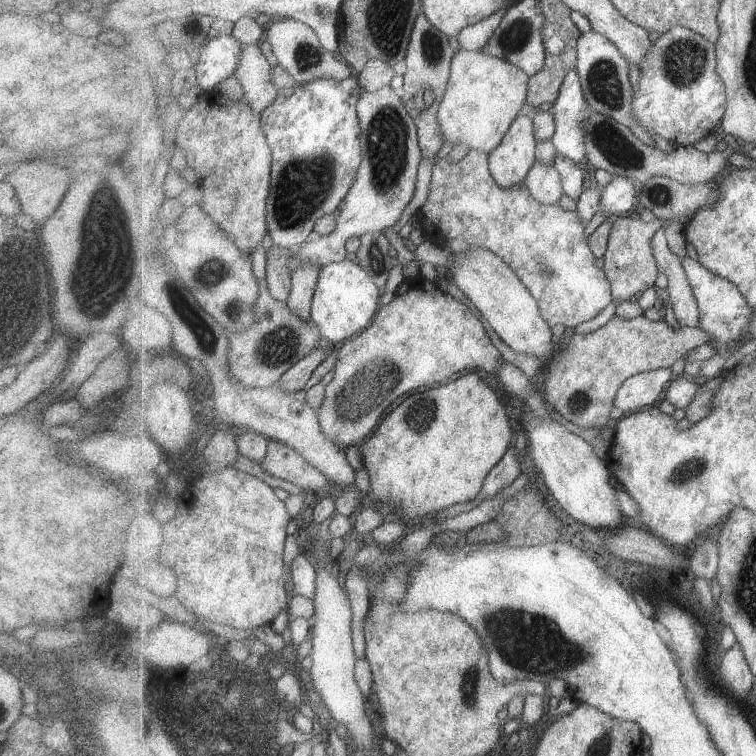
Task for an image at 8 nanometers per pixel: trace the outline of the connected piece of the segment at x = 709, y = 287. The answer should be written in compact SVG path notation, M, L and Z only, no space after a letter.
M685 257L683 266L689 276L694 295L697 297L698 305L701 313L699 320L699 328L709 332L713 336L713 340L709 342L717 354L723 358L728 358L743 344L751 340L749 338L750 316L753 308L749 306L747 298L741 294L741 290L730 280L707 270L703 264L693 258Z

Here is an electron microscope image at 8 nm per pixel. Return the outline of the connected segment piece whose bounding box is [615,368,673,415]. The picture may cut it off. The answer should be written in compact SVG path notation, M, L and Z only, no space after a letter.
M661 368L632 376L617 392L615 407L624 411L625 415L647 409L659 400L661 390L668 388L673 378L671 376L673 374L670 368Z

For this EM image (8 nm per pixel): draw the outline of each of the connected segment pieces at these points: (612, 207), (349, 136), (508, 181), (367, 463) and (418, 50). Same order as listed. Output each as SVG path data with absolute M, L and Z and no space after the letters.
M617 176L604 186L603 196L601 196L601 209L611 217L625 214L633 208L638 208L636 202L639 190L636 188L637 182L627 176Z
M357 77L345 80L317 78L297 86L290 97L279 96L265 109L264 129L272 146L272 188L268 198L268 222L272 244L296 250L310 239L320 218L333 214L357 182L364 146L361 142L361 118L357 104L364 93Z
M519 115L504 141L490 156L490 170L499 186L513 188L524 182L536 164L538 140L534 119Z
M475 372L405 399L381 421L367 441L358 445L363 468L369 474L369 495L391 506L394 516L402 521L472 501L481 492L489 472L513 444L514 428L501 401L501 394L495 393L493 386Z
M422 12L417 19L408 48L408 57L405 60L406 72L402 96L409 114L412 114L416 122L422 156L427 160L432 158L436 161L437 151L445 143L445 134L441 134L441 122L437 120L437 112L445 98L445 90L448 89L452 73L452 60L457 52L451 43L451 38L439 30Z

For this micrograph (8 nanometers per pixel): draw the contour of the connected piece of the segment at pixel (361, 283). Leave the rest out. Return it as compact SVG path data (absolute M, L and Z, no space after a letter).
M349 260L322 267L313 295L311 319L321 326L321 334L328 343L340 346L356 337L372 324L381 307L383 291L359 264Z

